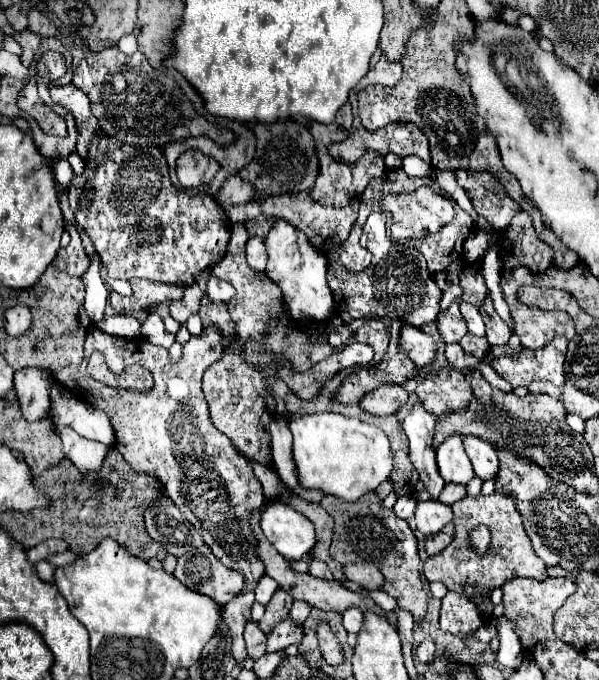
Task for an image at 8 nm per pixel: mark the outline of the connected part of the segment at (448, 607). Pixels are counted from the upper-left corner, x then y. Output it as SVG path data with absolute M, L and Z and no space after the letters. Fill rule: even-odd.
M447 591L441 599L440 628L459 639L471 639L473 631L479 629L479 613L475 605L463 595L455 591Z

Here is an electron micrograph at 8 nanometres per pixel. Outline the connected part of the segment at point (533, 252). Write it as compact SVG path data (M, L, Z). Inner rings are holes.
M519 211L505 229L499 243L499 255L505 271L523 265L531 269L531 273L541 273L553 263L553 249L537 237L531 217L525 211Z

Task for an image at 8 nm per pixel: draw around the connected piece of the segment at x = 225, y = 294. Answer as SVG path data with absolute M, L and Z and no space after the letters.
M209 277L209 281L207 281L207 297L213 303L221 303L221 301L227 303L233 295L235 295L233 285L227 285L227 281L223 281L223 279Z

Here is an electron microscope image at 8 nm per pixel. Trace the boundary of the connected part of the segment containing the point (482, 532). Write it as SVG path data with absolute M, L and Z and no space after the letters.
M477 527L475 531L471 531L471 545L473 545L479 553L483 553L483 551L489 547L489 541L491 541L491 537L489 537L487 527Z

